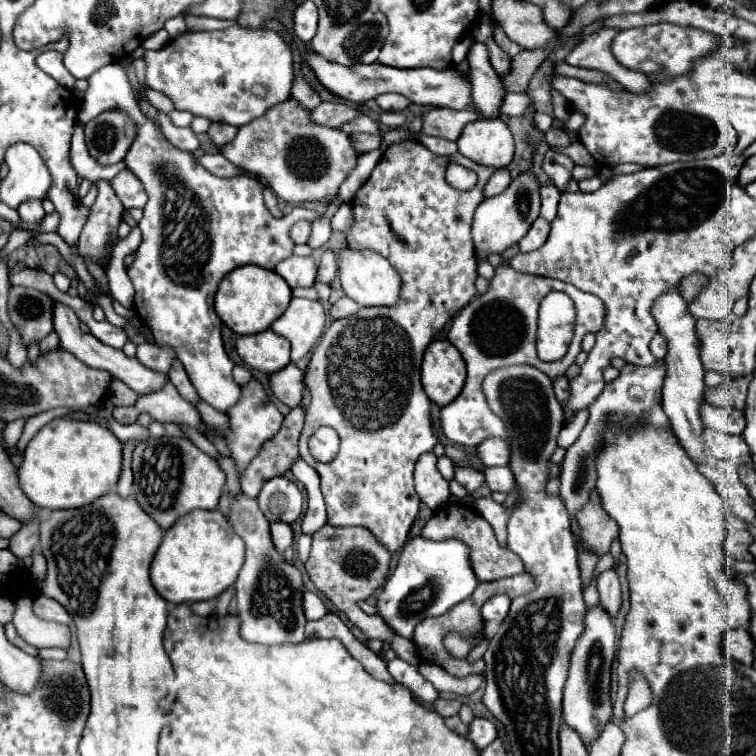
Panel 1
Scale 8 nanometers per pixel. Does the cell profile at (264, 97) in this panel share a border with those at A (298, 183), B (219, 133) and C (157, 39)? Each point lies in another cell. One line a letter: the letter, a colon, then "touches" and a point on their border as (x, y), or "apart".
A: touches (265, 112)
B: touches (226, 122)
C: touches (159, 48)

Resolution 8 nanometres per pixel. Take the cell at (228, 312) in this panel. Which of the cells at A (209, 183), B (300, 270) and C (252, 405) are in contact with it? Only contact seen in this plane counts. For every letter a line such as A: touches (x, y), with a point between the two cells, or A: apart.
A: touches (227, 274)
B: touches (282, 278)
C: apart

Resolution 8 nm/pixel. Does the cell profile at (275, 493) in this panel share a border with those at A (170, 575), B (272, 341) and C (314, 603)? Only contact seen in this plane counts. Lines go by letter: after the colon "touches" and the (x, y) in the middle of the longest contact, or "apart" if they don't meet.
A: apart
B: apart
C: apart

